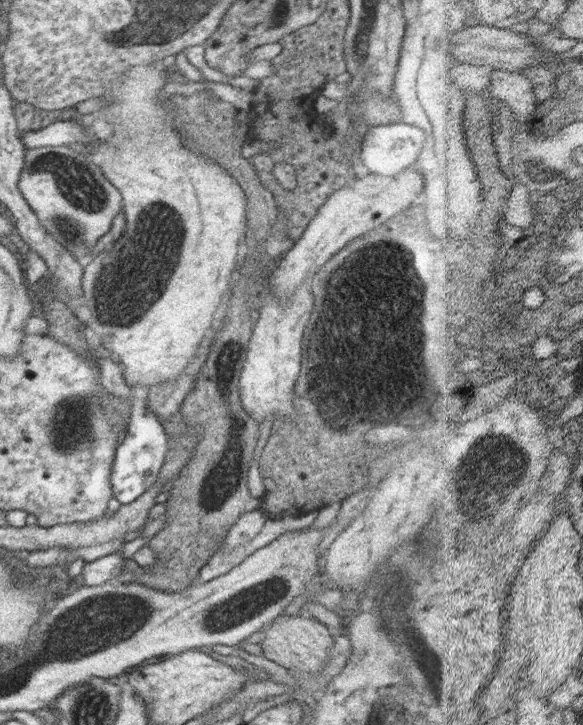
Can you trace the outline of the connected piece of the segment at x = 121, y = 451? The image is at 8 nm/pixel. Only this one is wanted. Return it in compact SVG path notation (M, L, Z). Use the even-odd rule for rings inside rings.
M132 386L131 417L127 423L127 433L115 451L111 485L113 496L122 505L140 498L156 482L167 453L168 435L157 416L147 408L148 393L149 389L146 386Z

